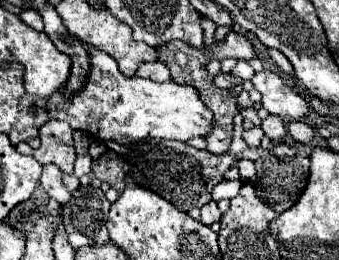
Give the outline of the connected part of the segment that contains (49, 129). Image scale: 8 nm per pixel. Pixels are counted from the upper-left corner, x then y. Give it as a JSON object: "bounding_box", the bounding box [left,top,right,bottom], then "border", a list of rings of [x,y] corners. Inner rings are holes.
{"bounding_box":[20,119,76,173],"border":[[[50,119],[40,129],[40,147],[38,149],[20,149],[20,153],[32,155],[42,165],[54,163],[60,167],[60,171],[72,173],[74,161],[76,161],[72,131],[74,129],[70,129],[70,125],[66,121]]]}

